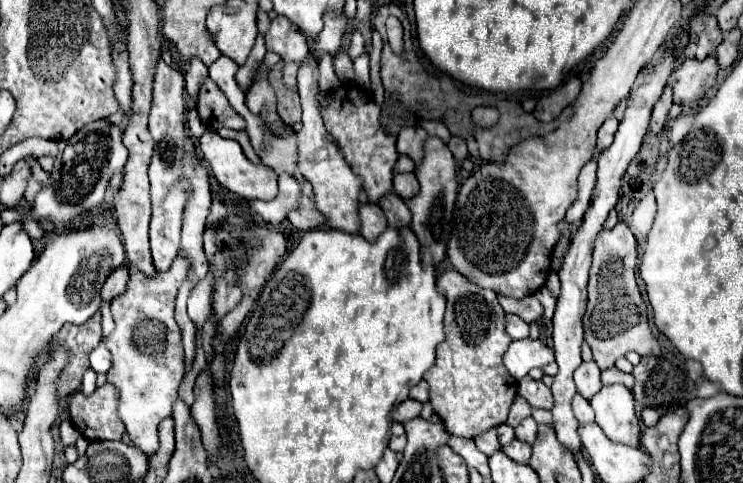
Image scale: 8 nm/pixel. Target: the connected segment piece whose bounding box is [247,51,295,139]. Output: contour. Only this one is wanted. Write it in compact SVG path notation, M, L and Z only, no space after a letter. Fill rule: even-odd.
M269 51L269 53L265 55L265 61L263 61L263 65L259 67L257 75L255 75L253 85L251 85L251 89L247 91L247 107L249 107L249 111L255 113L255 115L261 115L261 111L265 109L265 111L267 111L267 121L269 121L269 123L275 123L275 125L281 125L281 127L277 127L277 129L281 129L281 137L287 139L287 137L291 137L295 131L293 131L289 125L285 125L285 123L281 121L281 117L277 115L277 109L275 109L275 93L273 93L271 85L267 83L267 71L269 71L275 63L279 63L279 61L281 61L281 57L279 57L277 53L271 53L271 51Z

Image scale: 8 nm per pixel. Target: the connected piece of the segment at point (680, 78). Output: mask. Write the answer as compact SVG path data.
M713 55L705 57L703 61L685 59L683 65L675 71L675 83L673 83L675 103L687 109L695 107L697 101L705 95L705 91L715 85L717 71L719 67Z

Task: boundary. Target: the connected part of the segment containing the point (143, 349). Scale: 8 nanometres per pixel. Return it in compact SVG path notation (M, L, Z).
M179 259L173 261L167 273L155 278L131 269L127 293L117 297L117 301L111 301L115 329L105 341L107 349L113 353L113 363L107 371L107 383L117 387L119 417L123 419L133 445L143 449L147 457L159 447L157 427L161 419L173 413L171 405L185 375L181 329L173 319L175 295L183 283L183 277L187 277L187 265L183 265Z

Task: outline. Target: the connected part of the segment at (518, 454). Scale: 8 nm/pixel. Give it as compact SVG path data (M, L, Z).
M513 439L507 447L503 447L503 451L517 463L529 463L529 459L531 459L531 445L525 441L519 441L519 439Z

